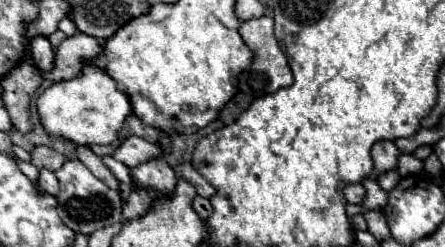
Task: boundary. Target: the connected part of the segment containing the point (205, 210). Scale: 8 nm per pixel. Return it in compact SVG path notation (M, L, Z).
M198 195L192 200L192 208L194 208L194 212L196 212L200 218L204 218L204 220L212 214L212 205L209 199Z

